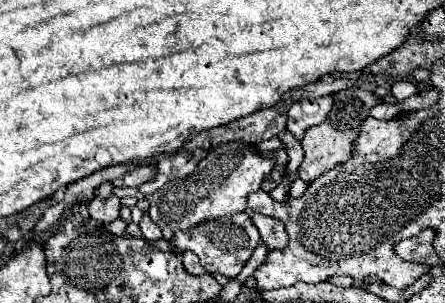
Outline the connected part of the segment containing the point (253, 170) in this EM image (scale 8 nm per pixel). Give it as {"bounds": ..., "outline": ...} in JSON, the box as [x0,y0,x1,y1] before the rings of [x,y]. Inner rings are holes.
{"bounds":[146,141,276,241],"outline":[[[244,141],[220,145],[220,147],[216,147],[216,151],[210,151],[196,165],[196,171],[192,175],[188,175],[180,181],[176,179],[172,183],[166,183],[156,193],[146,197],[146,199],[150,199],[148,215],[154,219],[154,223],[166,223],[162,227],[162,235],[164,235],[164,239],[172,241],[172,235],[178,229],[192,231],[194,227],[198,227],[204,221],[212,221],[212,219],[220,219],[224,215],[236,215],[236,213],[244,211],[246,197],[252,191],[260,189],[264,175],[268,175],[274,165],[276,165],[274,159],[262,159],[258,155],[258,151]],[[240,173],[244,173],[244,177],[248,177],[248,181],[252,183],[252,189],[222,189],[222,187],[232,185],[232,181],[240,179]]]}

